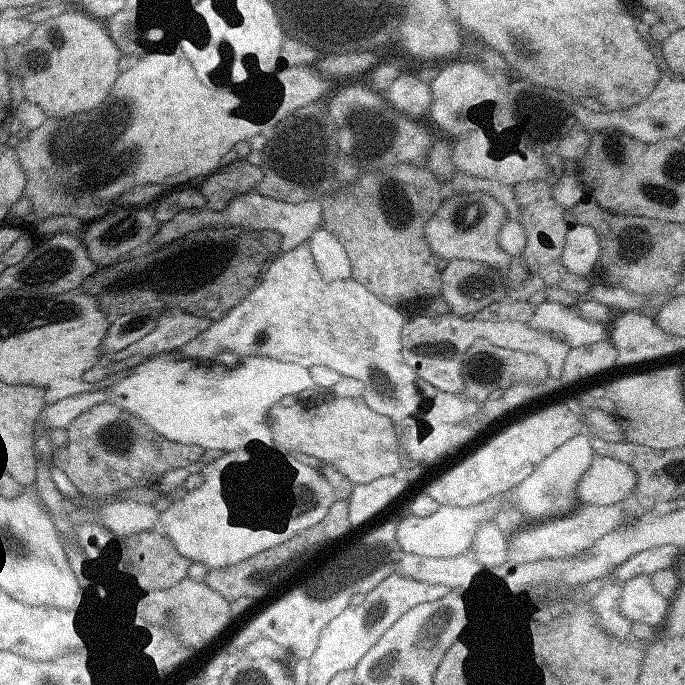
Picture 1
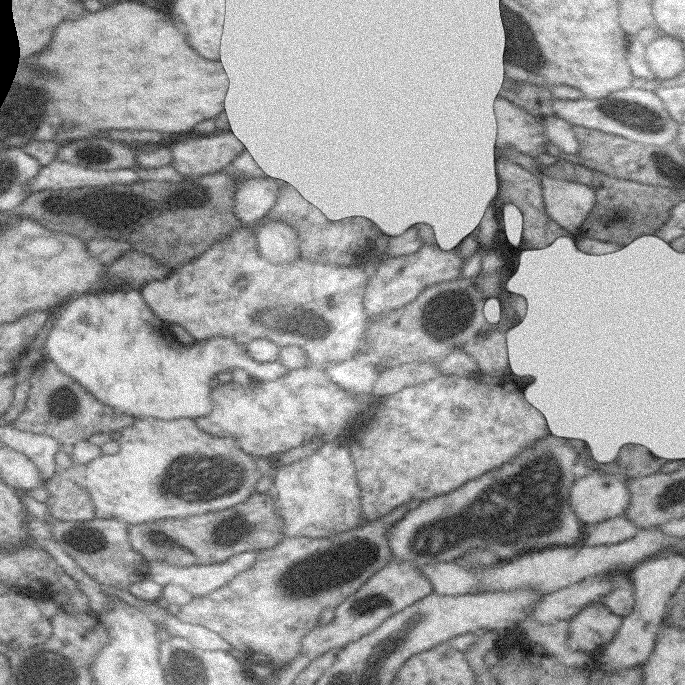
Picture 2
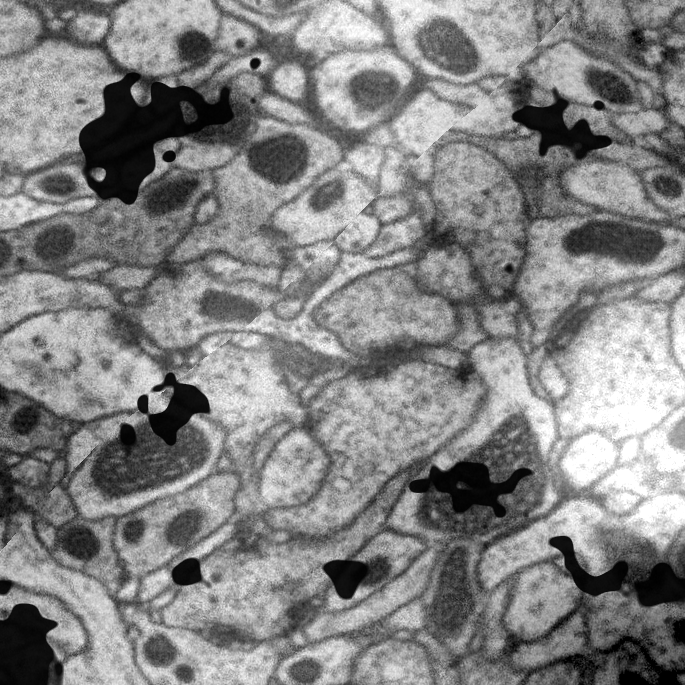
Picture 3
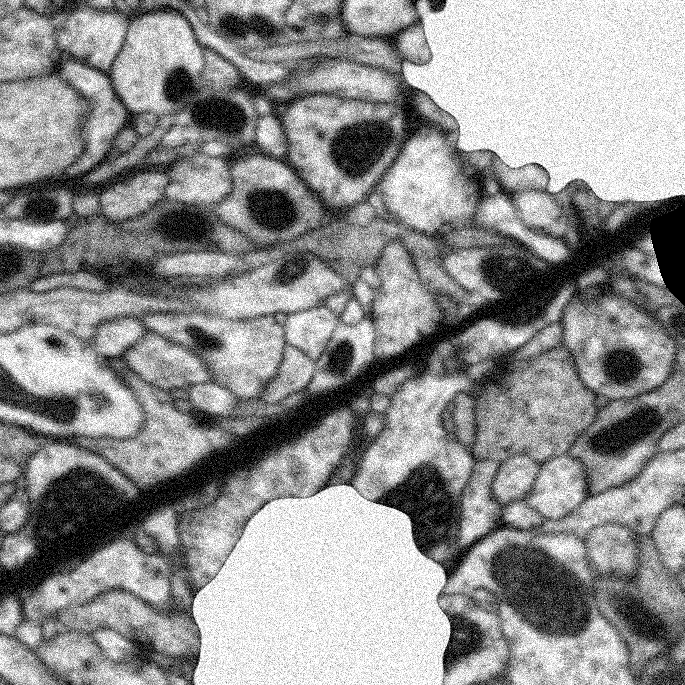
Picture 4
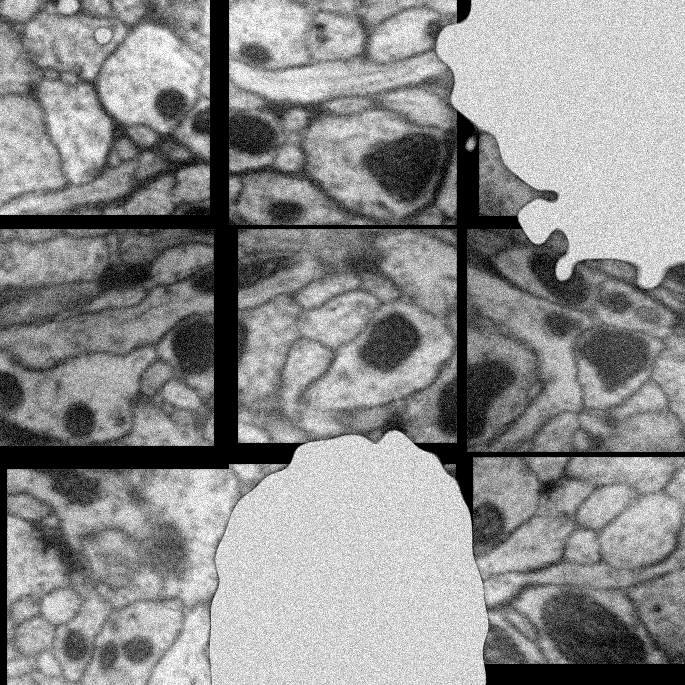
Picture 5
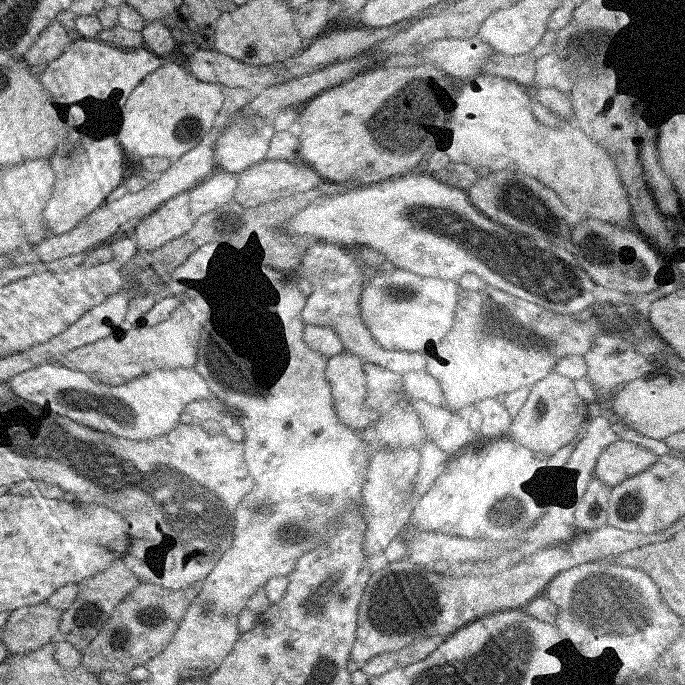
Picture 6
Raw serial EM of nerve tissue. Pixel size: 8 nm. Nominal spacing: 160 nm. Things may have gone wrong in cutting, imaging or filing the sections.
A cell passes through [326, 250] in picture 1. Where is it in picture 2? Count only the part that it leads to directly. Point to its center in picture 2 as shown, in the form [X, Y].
[279, 242]

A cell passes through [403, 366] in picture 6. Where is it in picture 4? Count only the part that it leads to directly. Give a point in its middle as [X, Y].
[311, 332]

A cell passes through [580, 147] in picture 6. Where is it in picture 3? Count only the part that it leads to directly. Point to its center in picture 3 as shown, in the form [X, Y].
[433, 129]

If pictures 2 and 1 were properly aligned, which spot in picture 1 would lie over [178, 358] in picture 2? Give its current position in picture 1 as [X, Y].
[239, 389]

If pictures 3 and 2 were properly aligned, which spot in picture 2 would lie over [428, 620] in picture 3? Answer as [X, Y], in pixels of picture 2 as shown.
[450, 639]

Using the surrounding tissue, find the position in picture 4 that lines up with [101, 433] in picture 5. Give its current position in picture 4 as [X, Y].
[98, 409]

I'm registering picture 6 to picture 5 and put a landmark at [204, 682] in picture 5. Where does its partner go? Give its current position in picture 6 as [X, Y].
[234, 641]

